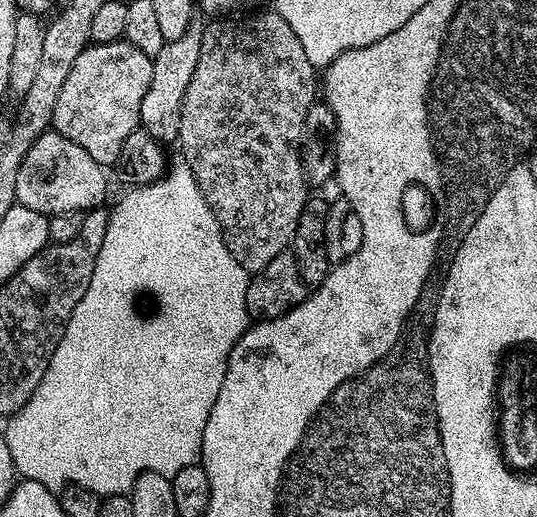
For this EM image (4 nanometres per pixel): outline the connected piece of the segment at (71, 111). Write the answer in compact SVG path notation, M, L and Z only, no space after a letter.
M123 40L106 44L90 43L88 48L75 58L63 90L59 90L59 102L55 102L52 131L77 143L91 154L102 166L116 165L119 150L132 132L138 131L141 122L143 94L151 86L153 57L135 50Z

